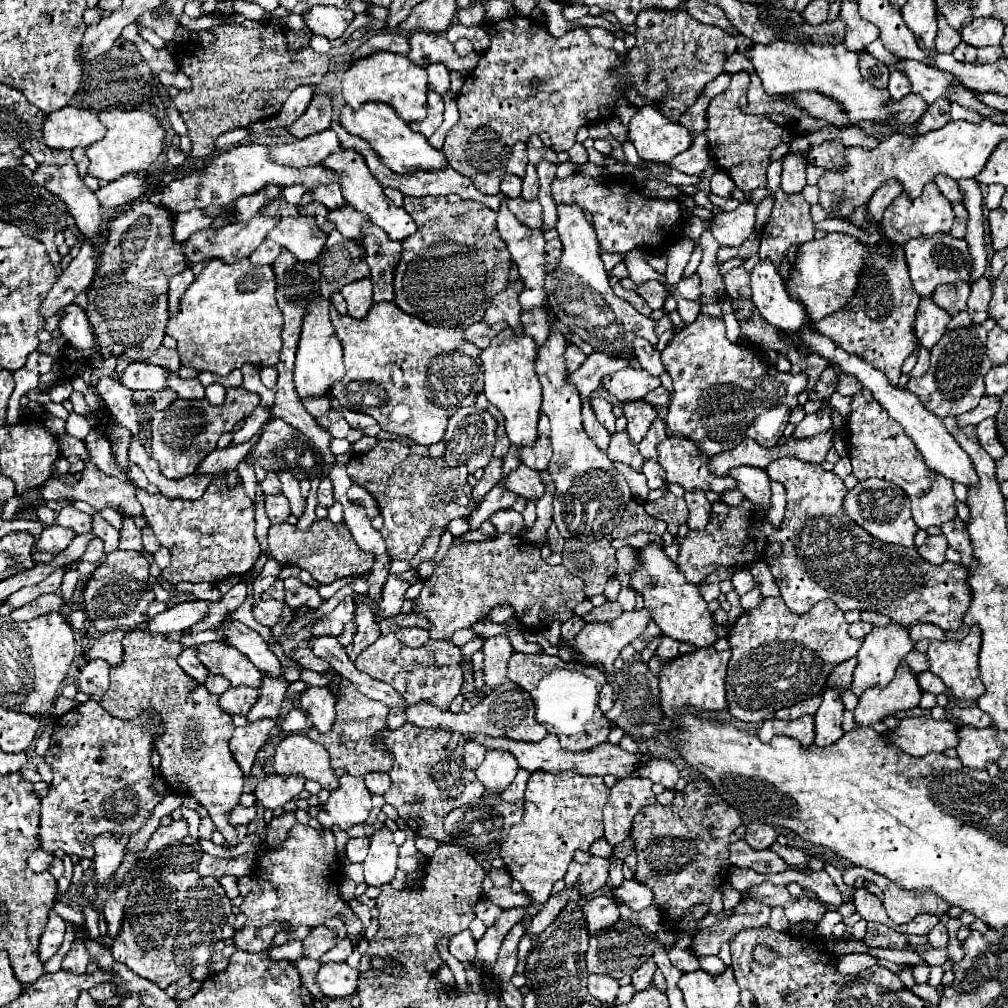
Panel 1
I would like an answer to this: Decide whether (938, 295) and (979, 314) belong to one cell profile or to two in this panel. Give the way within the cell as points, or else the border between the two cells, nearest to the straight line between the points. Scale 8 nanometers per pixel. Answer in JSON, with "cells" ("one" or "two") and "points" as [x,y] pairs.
{"cells":"two","points":[[966,311],[967,300],[969,299],[971,293],[971,283]]}

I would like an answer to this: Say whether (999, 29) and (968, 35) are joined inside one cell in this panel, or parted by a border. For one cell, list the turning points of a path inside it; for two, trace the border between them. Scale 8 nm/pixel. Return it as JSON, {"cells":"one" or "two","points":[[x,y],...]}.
{"cells":"one","points":[[983,29]]}

